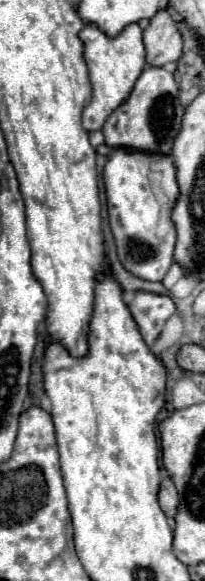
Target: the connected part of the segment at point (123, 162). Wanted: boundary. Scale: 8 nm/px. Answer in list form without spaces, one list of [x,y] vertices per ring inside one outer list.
[[[111,149],[103,179],[109,225],[117,243],[119,261],[135,277],[161,281],[173,263],[175,249],[175,225],[171,213],[179,197],[179,185],[173,157],[133,153],[133,149]]]

